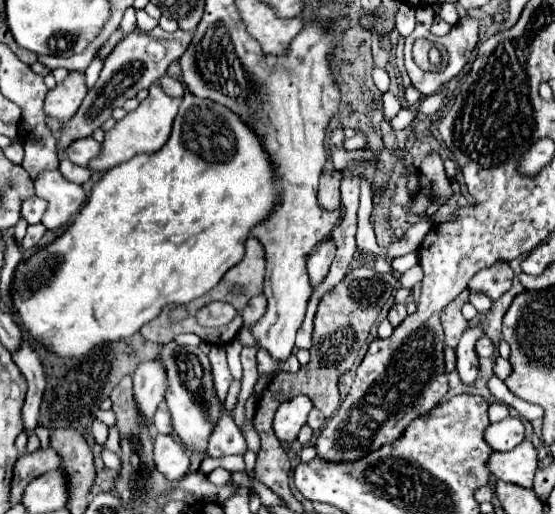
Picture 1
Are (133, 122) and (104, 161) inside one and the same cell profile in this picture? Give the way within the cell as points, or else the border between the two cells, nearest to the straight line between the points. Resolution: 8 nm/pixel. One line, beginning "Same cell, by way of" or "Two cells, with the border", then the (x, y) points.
Same cell, by way of (122, 140)

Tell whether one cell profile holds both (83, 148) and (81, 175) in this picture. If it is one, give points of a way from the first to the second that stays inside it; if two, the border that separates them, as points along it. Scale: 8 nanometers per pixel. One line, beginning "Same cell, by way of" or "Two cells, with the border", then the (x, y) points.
Two cells, with the border (66, 156), (68, 156), (68, 159), (70, 159), (70, 161), (73, 161), (76, 165), (88, 168)

